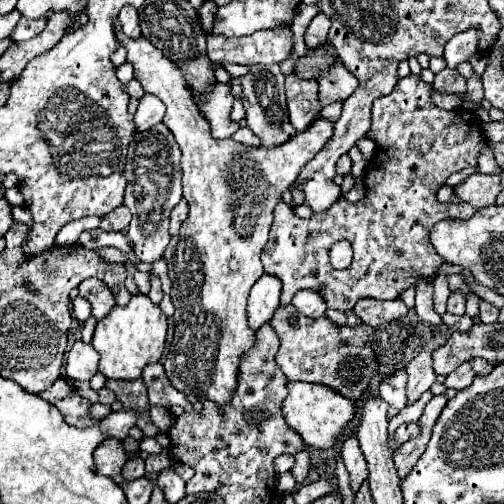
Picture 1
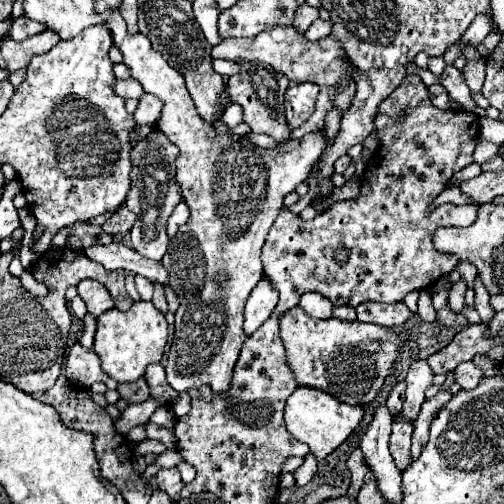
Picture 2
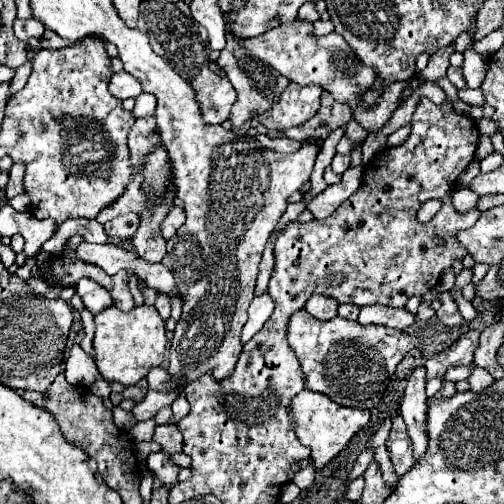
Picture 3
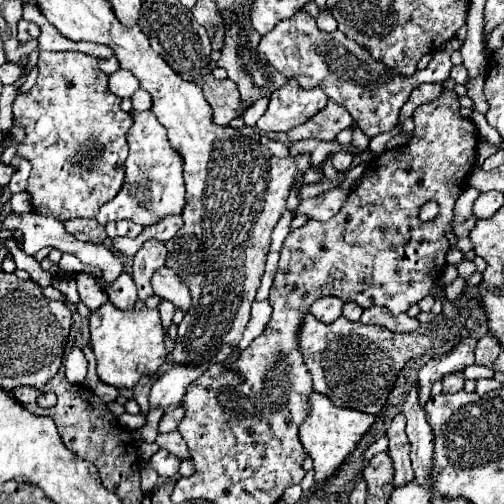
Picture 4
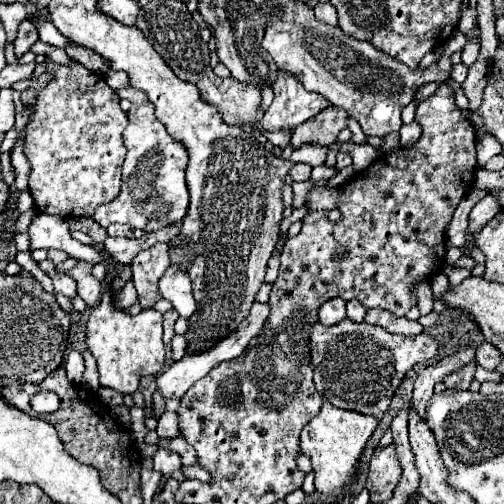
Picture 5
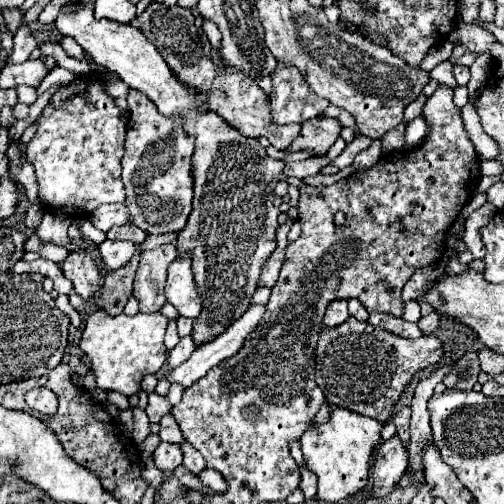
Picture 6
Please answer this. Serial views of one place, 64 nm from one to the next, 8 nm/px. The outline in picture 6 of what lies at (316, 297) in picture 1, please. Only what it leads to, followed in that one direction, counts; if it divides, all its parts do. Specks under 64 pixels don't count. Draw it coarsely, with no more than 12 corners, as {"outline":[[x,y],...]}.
{"outline":[[334,300],[326,308],[324,326],[340,326],[348,318],[346,300]]}

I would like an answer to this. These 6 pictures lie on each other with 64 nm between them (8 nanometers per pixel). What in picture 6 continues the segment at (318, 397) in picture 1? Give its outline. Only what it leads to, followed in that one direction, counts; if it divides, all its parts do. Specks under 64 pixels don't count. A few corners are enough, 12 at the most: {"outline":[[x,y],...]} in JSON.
{"outline":[[334,408],[300,442],[318,498],[368,484],[382,424]]}

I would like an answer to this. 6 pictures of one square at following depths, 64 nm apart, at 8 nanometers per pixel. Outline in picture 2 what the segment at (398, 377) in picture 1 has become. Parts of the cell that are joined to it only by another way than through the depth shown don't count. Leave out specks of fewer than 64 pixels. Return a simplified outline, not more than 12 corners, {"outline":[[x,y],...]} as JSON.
{"outline":[[400,382],[388,394],[390,412],[400,412],[404,404],[404,388]]}

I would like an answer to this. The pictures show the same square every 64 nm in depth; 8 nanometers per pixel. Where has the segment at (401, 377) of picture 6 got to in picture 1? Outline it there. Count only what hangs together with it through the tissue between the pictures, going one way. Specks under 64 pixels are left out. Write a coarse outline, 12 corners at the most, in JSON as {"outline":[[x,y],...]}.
{"outline":[[294,306],[270,322],[288,380],[366,398],[372,326],[336,328]]}

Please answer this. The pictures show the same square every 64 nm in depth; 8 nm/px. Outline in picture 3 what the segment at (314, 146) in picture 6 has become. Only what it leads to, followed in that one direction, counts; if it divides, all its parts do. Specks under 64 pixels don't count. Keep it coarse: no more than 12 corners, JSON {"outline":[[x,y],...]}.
{"outline":[[324,92],[316,116],[288,128],[292,140],[324,140],[352,120],[352,108]]}

